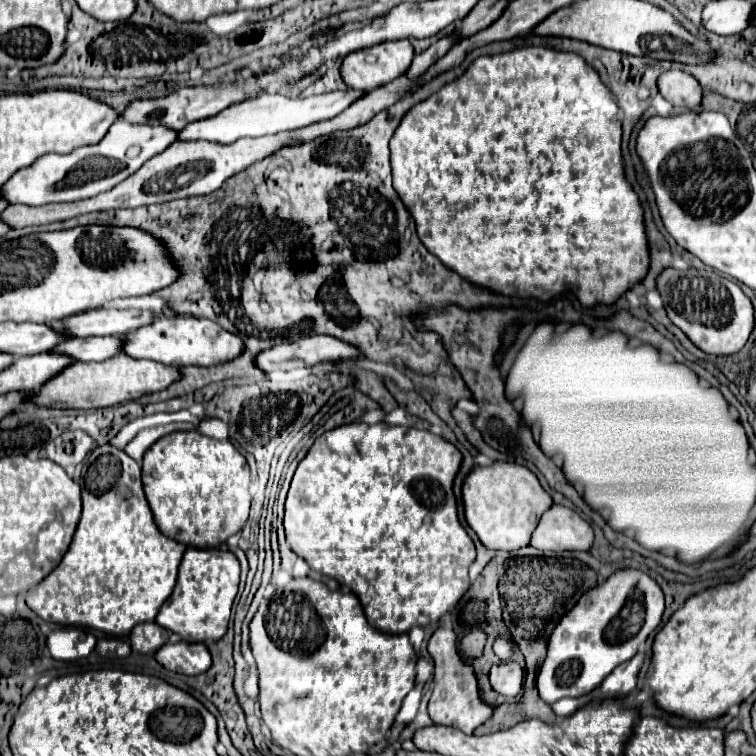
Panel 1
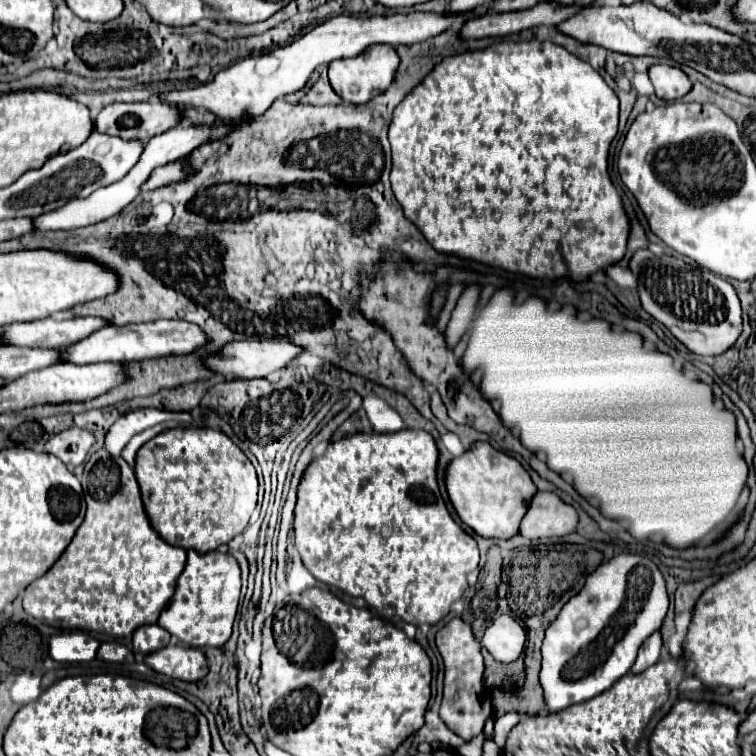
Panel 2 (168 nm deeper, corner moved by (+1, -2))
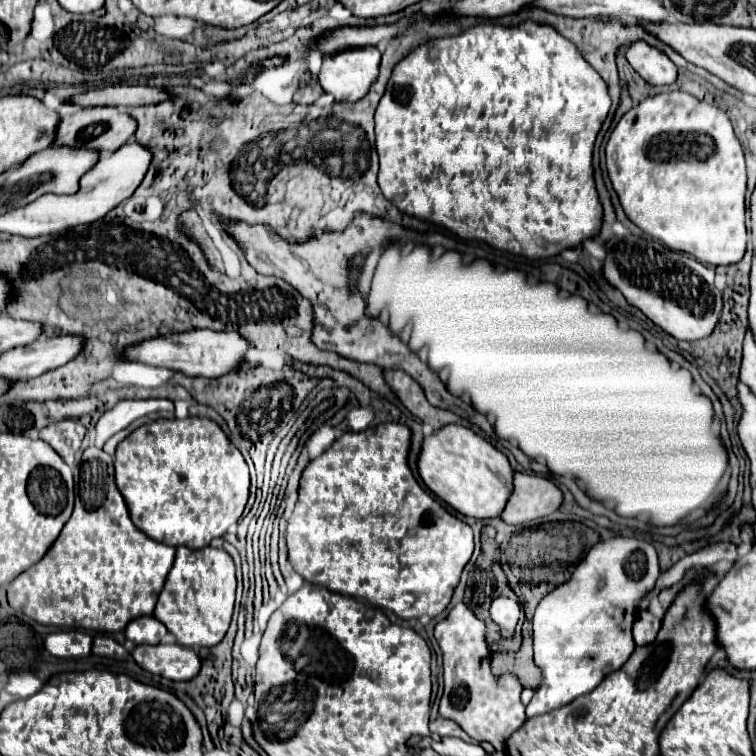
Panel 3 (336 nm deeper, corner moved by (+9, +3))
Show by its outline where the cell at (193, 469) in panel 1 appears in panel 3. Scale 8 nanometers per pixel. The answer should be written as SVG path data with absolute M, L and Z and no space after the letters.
M189 416L183 420L153 420L133 430L119 442L115 452L115 482L125 498L133 524L149 538L167 546L205 548L213 538L223 536L239 520L249 498L249 468L243 454L231 444L217 422Z

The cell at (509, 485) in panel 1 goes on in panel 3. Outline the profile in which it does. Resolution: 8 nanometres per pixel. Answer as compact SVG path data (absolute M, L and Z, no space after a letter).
M461 424L441 426L435 434L423 438L417 470L425 486L463 516L481 520L501 516L511 494L513 468L507 456Z

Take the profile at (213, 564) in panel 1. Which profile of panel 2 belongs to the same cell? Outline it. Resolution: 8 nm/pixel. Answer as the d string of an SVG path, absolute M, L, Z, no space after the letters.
M187 551L187 565L177 581L169 607L161 613L159 625L191 647L221 647L231 637L241 591L241 571L229 553Z

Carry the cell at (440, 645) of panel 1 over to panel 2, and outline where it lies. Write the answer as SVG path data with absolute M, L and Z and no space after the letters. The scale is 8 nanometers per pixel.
M451 619L435 637L437 649L445 663L445 685L443 685L443 699L439 707L441 721L461 739L471 741L485 726L487 717L491 715L491 695L485 693L485 685L481 681L483 673L483 657L481 657L481 643L475 641L471 627L461 619Z

